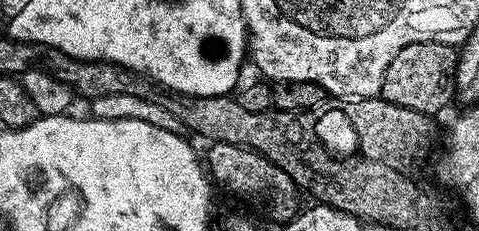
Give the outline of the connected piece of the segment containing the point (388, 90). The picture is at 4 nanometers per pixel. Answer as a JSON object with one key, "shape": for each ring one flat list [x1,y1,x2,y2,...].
{"shape":[[412,42,412,46,404,46,392,62,388,62,388,70,384,70,381,97,396,106,404,106,408,110,416,110,425,116,437,117,455,99,454,79,458,65,459,49,453,44,440,42]]}

